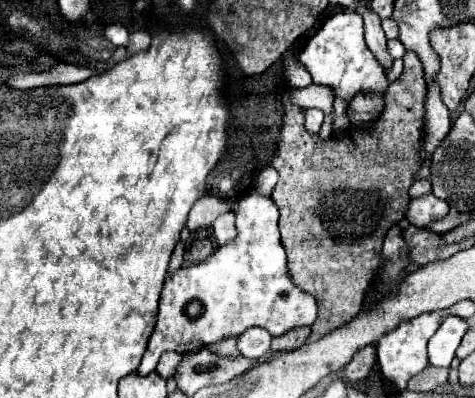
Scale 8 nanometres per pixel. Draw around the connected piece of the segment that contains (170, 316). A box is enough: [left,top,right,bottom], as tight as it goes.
[138,192,316,376]

